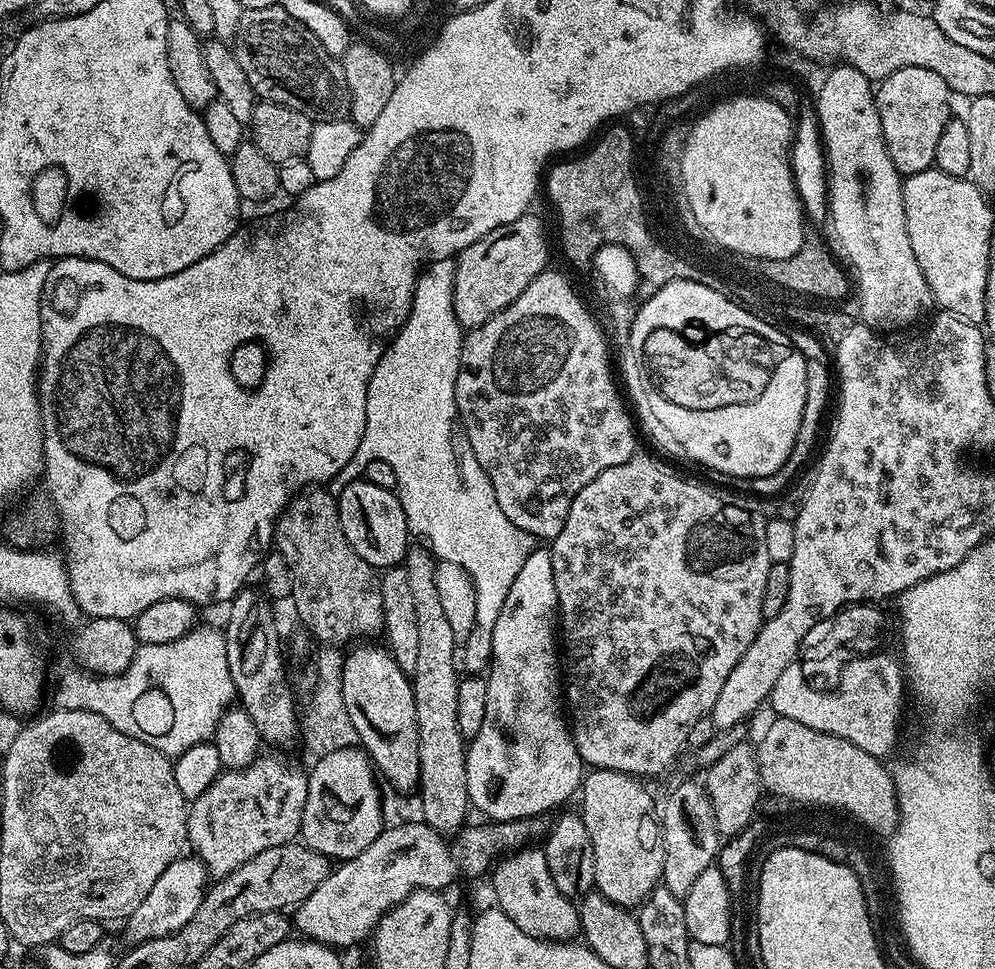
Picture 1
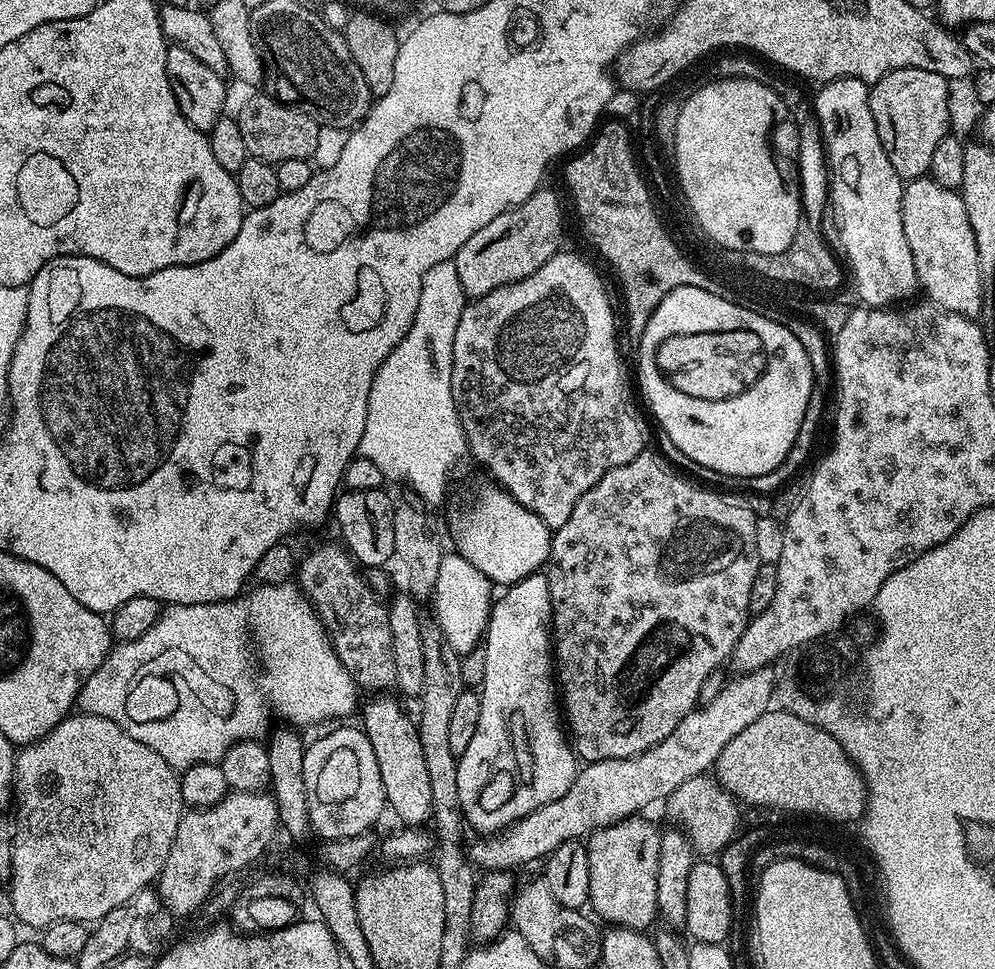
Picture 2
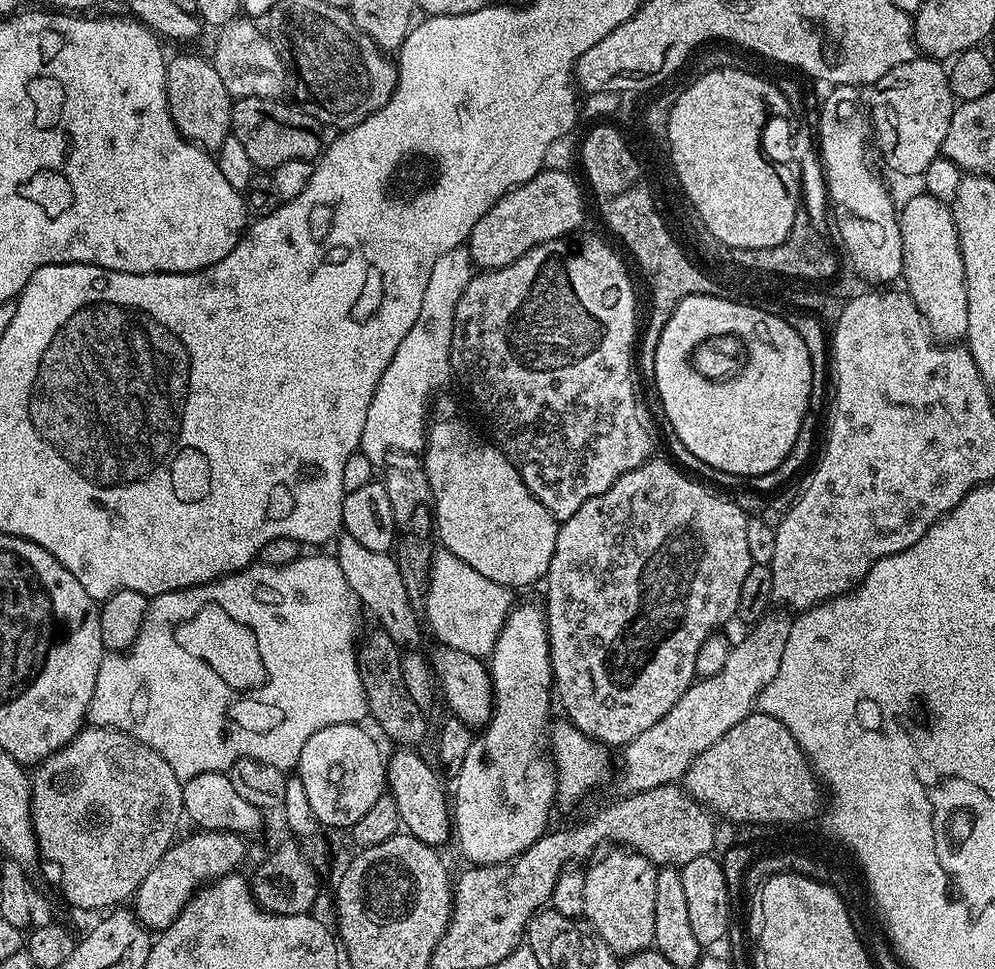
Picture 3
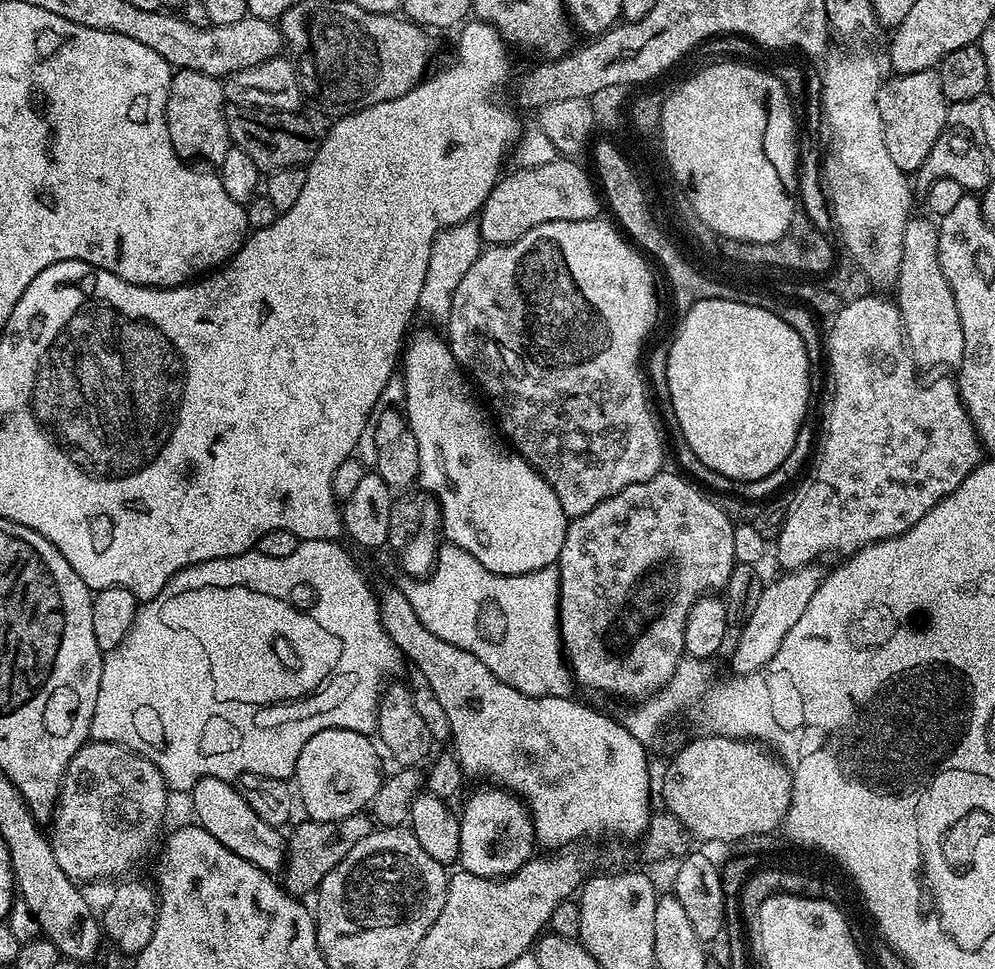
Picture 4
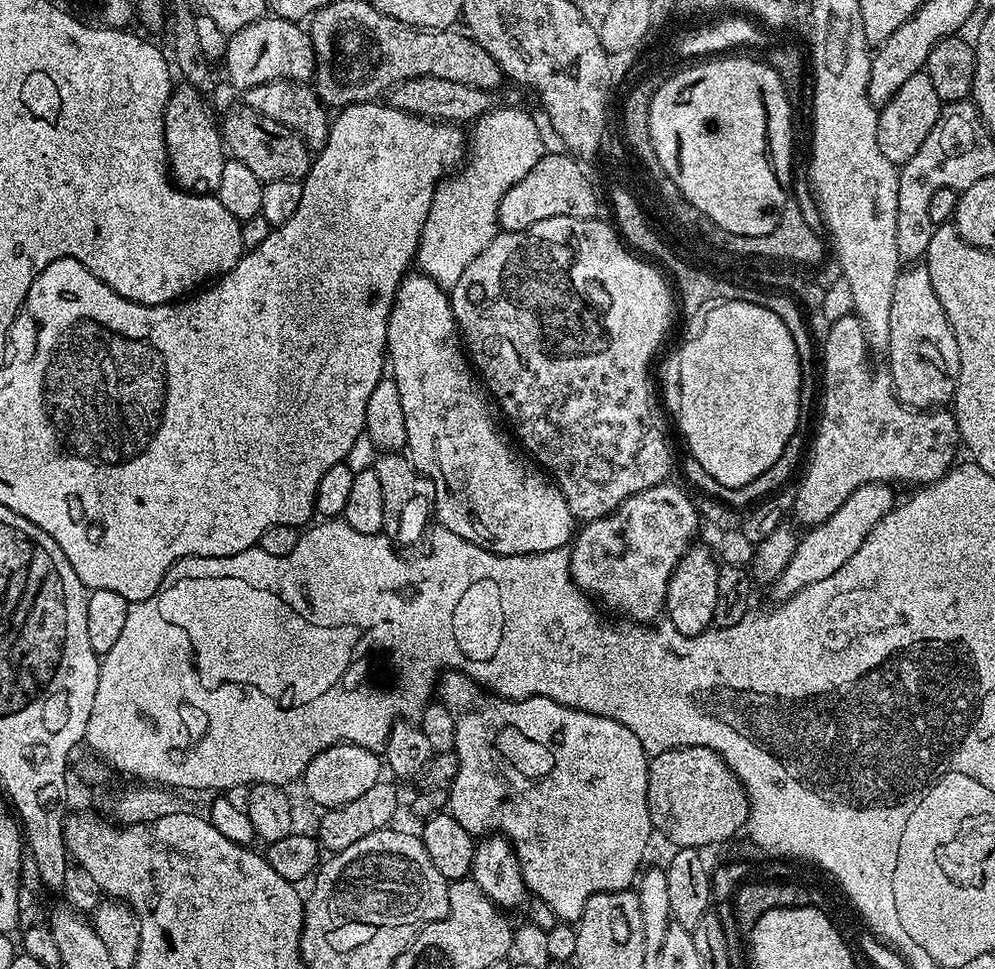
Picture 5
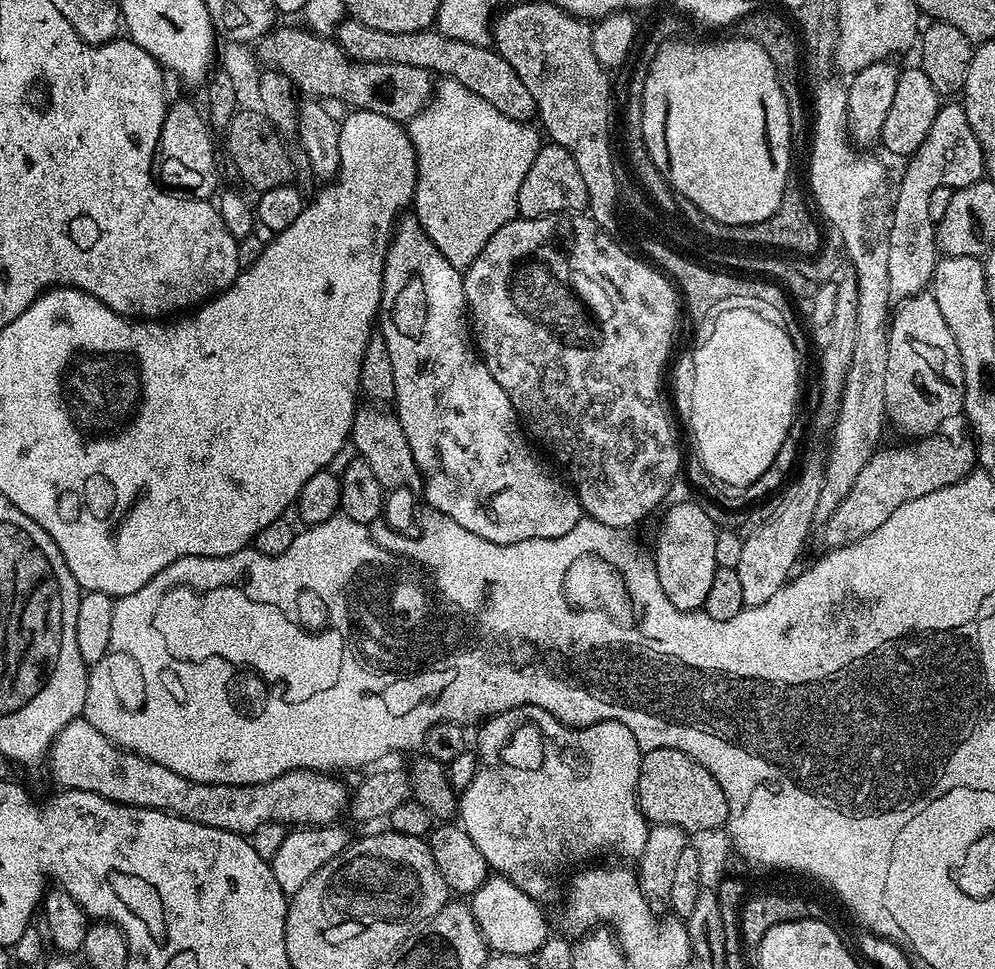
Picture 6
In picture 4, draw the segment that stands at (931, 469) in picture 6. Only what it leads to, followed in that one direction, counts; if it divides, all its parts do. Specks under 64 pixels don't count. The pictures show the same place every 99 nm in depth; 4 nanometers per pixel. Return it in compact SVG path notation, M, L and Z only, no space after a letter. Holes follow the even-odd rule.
M810 564L807 568L797 568L785 571L776 581L765 583L762 590L762 598L758 598L758 606L754 606L754 614L744 621L739 629L740 637L736 640L736 649L732 652L732 672L743 674L756 672L765 668L778 652L778 646L782 644L782 638L790 634L790 626L802 618L806 606L810 606L810 598L814 598L814 590L818 590L822 579L821 565Z

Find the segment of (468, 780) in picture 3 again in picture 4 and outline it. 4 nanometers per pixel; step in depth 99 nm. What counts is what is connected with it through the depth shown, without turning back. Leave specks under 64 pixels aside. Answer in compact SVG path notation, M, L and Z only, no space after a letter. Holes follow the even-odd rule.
M480 786L477 788L480 789L465 802L464 812L459 813L460 833L462 834L459 867L470 874L478 874L491 880L501 876L509 876L517 872L534 855L536 831L532 825L532 815L528 812L527 804L516 793L509 792L507 788L497 788L495 786Z

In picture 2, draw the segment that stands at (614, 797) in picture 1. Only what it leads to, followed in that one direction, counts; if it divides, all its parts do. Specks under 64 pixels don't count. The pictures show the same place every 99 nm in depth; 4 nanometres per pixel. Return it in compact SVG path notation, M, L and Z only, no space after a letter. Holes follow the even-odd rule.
M640 814L627 816L617 824L593 832L586 840L590 858L588 904L593 908L591 911L601 921L604 919L608 926L648 930L658 920L656 899L661 829L642 817Z

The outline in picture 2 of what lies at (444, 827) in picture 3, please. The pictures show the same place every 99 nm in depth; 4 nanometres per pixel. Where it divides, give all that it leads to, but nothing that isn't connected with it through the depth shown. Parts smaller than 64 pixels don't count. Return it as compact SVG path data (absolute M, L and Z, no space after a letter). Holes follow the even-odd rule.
M376 694L364 708L362 731L374 746L374 758L378 758L378 774L382 774L384 799L404 826L424 826L432 819L430 802L430 774L426 771L426 757L422 754L420 729L417 721L404 713L399 699L391 700L391 695Z

